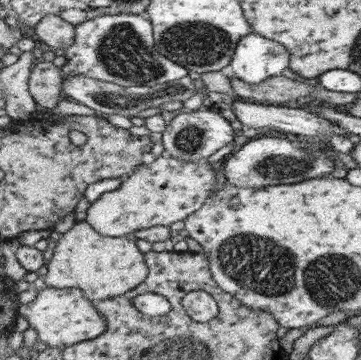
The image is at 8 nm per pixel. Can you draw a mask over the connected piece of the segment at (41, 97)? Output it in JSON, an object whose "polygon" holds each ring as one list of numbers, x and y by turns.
{"polygon":[[39,62,33,66,28,89,36,104,45,108,55,108,57,102,65,97,63,78,59,68,52,62]]}

